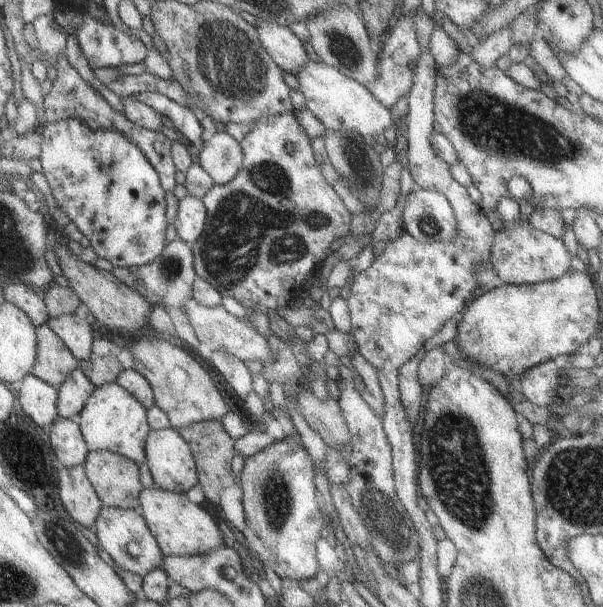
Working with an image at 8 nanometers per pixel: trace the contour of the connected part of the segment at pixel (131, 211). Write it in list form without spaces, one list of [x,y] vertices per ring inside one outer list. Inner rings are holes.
[[[68,118],[56,123],[45,123],[39,128],[39,134],[43,137],[41,152],[38,158],[41,159],[42,173],[45,175],[52,192],[53,200],[57,206],[67,213],[67,216],[77,225],[77,228],[90,240],[90,246],[102,259],[107,259],[114,267],[135,268],[157,258],[163,247],[167,244],[165,230],[168,226],[165,218],[165,191],[160,183],[160,178],[145,155],[131,142],[124,134],[119,131],[106,128],[92,129],[81,119]]]

